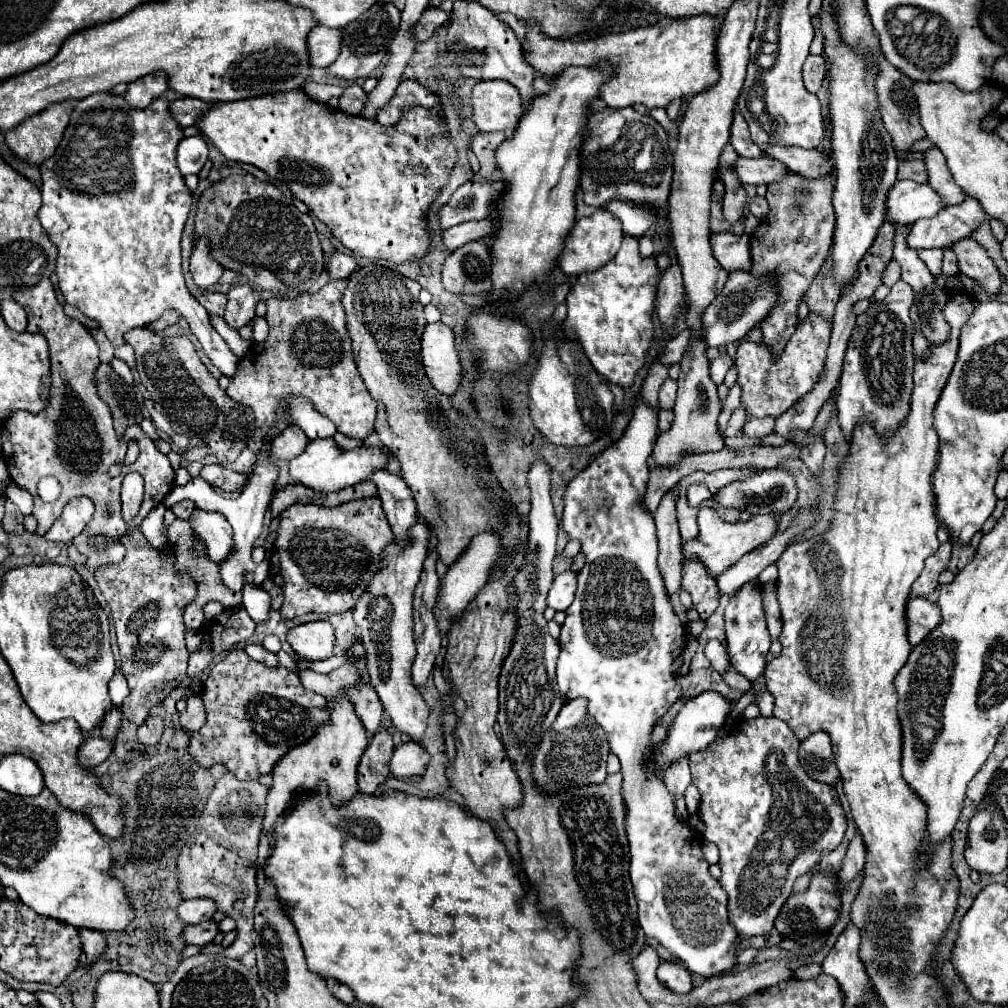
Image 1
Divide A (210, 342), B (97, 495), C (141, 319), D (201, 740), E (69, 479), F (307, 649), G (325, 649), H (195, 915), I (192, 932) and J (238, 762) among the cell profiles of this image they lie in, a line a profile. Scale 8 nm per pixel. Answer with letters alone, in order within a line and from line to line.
A C
B E
D J
F G
H
I

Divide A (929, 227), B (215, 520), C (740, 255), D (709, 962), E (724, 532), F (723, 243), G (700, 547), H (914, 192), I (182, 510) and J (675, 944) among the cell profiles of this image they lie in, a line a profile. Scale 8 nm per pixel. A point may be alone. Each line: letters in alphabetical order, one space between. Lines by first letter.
A
B
C F
D J
E G
H
I

